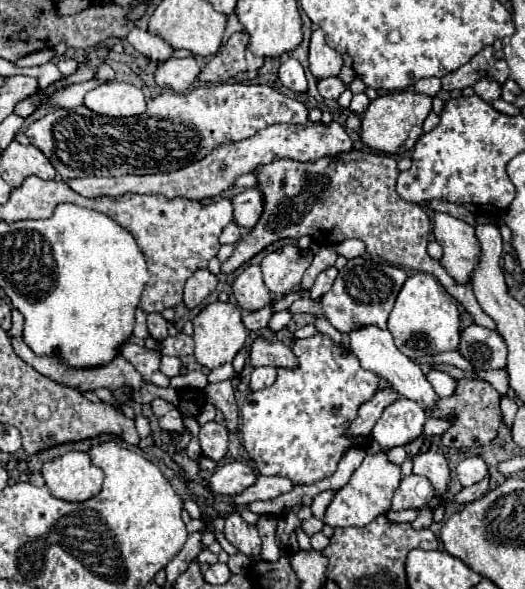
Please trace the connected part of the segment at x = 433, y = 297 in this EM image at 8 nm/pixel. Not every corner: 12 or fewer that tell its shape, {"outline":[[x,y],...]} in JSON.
{"outline":[[429,273],[387,319],[409,359],[455,351],[459,305]]}

